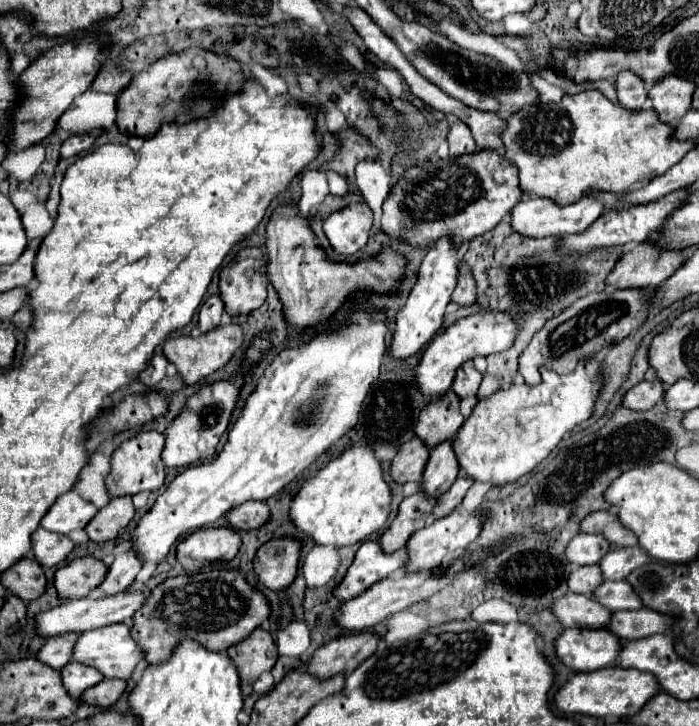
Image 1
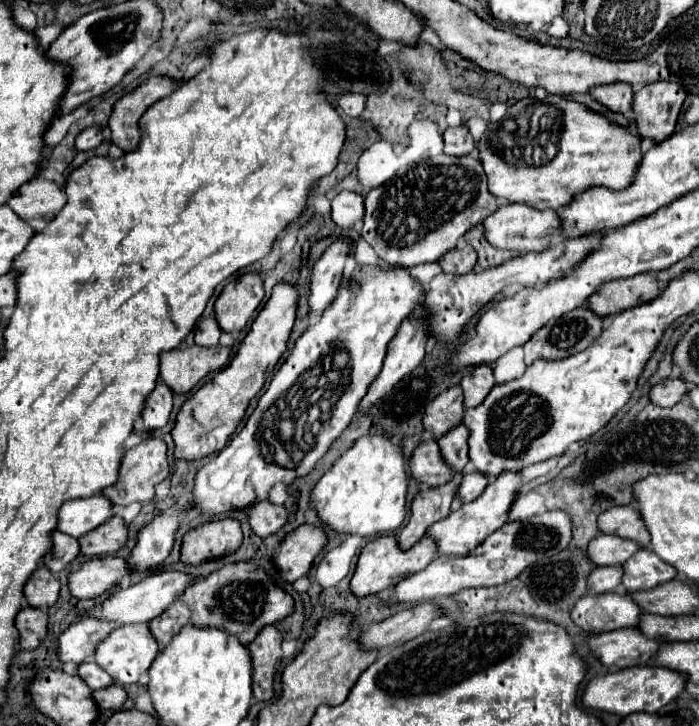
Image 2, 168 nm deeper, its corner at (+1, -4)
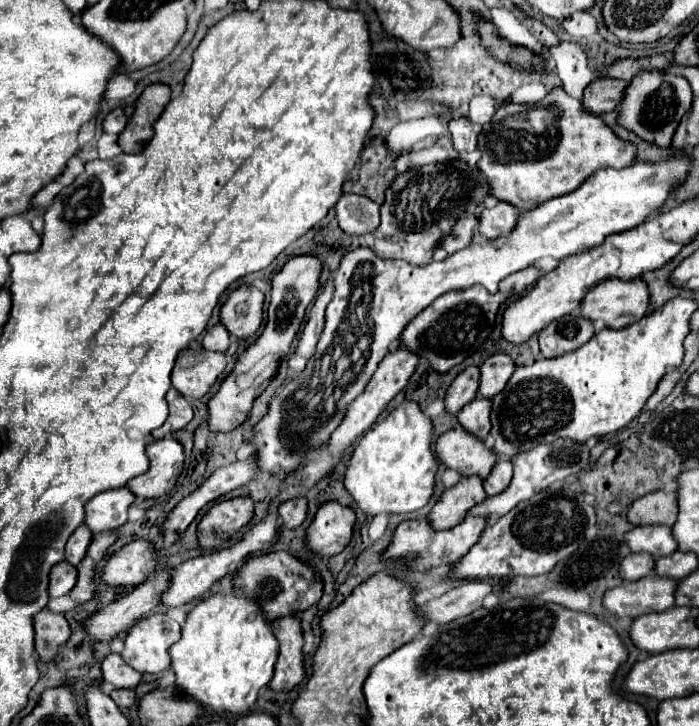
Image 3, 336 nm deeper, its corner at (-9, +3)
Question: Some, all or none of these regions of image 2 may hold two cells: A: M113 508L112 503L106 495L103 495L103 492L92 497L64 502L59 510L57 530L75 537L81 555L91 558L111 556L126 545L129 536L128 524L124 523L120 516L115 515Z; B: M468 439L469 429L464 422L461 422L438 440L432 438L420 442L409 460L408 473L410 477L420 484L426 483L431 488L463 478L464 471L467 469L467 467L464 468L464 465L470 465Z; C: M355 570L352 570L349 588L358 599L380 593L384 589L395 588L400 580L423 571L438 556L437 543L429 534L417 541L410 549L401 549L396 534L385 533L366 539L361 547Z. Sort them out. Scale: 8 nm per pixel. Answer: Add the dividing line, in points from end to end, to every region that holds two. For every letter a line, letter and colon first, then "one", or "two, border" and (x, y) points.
A: two, border (114, 514), (94, 529), (84, 533), (77, 540)
B: two, border (437, 440), (443, 460), (456, 471), (463, 471)
C: one

